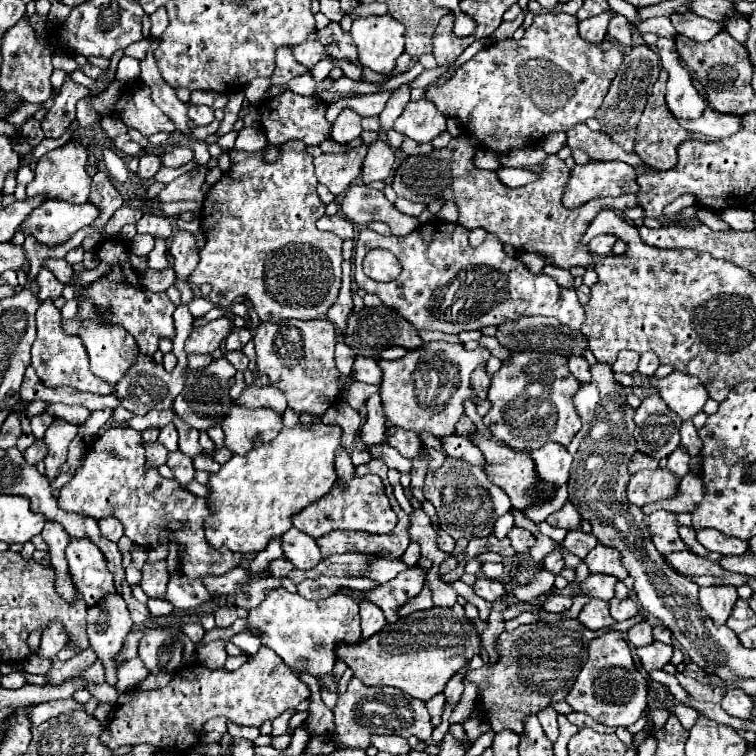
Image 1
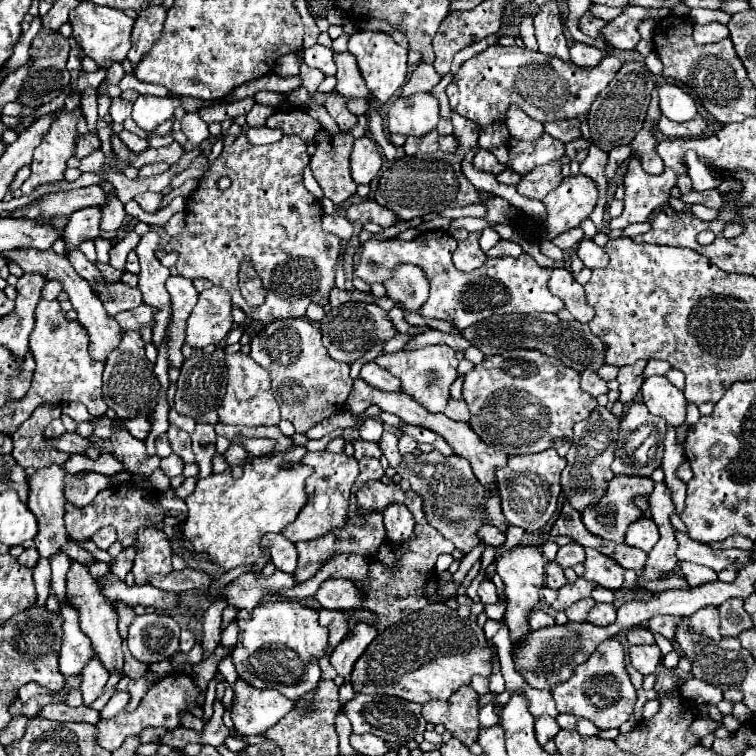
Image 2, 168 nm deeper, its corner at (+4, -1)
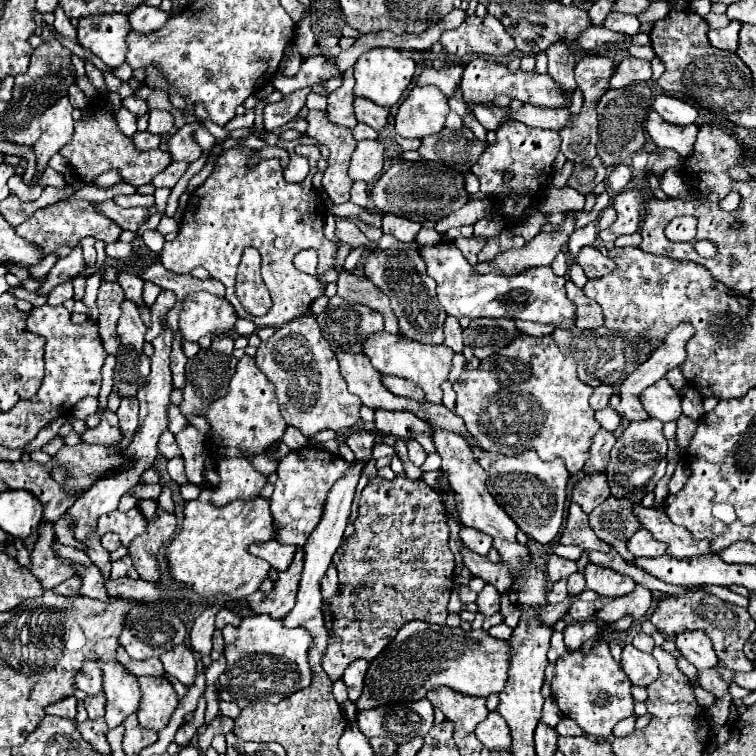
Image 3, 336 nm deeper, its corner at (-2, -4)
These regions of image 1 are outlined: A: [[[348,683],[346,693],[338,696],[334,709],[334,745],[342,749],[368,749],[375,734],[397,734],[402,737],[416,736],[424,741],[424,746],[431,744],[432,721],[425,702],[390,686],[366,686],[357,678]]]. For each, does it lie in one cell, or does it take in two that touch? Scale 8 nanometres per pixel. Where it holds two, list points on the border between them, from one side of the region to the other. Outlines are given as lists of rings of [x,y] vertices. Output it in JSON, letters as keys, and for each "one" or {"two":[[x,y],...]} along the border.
{"A":"one"}

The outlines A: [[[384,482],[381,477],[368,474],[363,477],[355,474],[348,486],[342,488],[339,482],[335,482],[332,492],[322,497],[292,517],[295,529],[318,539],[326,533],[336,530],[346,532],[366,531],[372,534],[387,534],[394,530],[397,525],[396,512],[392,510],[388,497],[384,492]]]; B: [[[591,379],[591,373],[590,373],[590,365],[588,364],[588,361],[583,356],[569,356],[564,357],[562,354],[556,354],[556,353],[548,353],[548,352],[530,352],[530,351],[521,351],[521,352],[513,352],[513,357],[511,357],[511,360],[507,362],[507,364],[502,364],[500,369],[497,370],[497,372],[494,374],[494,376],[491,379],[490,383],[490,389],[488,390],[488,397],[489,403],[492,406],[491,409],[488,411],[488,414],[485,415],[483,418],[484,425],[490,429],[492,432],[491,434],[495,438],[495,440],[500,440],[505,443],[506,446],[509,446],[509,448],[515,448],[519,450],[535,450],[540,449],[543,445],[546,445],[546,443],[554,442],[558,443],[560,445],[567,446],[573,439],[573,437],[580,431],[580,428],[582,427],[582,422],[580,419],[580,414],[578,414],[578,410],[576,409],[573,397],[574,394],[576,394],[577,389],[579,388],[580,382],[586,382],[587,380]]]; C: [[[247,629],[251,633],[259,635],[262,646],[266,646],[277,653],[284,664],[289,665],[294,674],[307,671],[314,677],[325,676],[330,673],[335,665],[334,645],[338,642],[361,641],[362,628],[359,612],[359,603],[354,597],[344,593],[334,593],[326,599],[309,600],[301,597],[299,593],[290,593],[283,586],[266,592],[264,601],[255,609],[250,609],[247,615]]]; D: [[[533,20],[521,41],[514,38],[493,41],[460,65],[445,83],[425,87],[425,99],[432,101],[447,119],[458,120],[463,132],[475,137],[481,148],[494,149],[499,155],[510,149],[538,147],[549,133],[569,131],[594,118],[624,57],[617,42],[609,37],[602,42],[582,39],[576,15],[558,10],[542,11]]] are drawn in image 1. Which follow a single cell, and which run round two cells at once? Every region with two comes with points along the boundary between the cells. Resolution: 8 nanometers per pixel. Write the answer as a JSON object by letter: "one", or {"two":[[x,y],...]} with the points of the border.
{"A":"one","B":{"two":[[567,357],[567,367],[579,382]]},"C":"one","D":"one"}

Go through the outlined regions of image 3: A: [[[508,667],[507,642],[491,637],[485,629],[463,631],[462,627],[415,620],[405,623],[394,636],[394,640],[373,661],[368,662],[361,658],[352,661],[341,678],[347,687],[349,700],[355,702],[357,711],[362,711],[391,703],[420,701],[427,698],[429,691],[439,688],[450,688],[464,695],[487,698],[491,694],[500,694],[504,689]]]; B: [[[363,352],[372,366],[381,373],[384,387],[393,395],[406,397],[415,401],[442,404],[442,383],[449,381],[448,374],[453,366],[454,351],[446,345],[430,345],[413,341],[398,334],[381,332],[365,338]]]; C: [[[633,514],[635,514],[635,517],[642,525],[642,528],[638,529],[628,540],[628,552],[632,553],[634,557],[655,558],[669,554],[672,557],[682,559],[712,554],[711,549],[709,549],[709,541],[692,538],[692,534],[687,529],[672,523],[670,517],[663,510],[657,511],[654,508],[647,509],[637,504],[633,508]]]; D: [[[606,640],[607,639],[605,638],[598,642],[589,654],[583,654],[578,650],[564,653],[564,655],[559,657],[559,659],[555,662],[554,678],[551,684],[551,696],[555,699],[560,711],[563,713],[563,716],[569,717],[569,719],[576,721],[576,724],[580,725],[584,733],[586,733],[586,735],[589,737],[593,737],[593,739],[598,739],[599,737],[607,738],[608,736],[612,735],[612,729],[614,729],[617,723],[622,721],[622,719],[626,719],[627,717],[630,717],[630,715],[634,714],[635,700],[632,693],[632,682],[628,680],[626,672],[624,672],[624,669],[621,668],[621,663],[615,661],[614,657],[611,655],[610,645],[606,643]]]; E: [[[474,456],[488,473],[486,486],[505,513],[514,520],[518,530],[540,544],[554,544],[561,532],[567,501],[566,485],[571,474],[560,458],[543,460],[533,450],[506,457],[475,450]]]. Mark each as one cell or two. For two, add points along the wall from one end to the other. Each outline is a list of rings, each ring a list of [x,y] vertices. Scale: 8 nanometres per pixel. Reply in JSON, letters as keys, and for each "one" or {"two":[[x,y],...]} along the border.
{"A":{"two":[[369,662],[363,677],[361,693],[354,701]]},"B":{"two":[[381,374],[399,375],[404,379],[411,380],[418,385],[426,400]]},"C":{"two":[[642,528],[646,528],[657,540],[662,541],[667,546],[667,553]]},"D":"one","E":"one"}

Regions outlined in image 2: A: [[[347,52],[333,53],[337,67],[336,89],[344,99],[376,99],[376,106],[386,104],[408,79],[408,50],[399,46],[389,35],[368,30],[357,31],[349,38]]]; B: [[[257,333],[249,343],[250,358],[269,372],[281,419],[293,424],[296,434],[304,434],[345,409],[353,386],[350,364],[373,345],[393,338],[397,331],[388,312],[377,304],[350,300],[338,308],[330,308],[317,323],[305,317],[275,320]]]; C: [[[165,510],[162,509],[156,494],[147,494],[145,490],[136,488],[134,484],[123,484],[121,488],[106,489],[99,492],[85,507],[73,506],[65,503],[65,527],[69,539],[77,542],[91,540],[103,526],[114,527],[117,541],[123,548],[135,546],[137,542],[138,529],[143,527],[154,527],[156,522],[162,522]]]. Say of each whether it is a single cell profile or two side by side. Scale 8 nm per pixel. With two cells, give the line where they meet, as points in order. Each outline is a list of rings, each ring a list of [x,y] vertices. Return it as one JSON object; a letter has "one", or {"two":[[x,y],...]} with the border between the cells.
{"A":{"two":[[347,52],[356,62],[366,89],[371,94]]},"B":{"two":[[317,323],[316,326],[321,333],[321,344],[325,350],[334,359],[349,365]]},"C":"one"}

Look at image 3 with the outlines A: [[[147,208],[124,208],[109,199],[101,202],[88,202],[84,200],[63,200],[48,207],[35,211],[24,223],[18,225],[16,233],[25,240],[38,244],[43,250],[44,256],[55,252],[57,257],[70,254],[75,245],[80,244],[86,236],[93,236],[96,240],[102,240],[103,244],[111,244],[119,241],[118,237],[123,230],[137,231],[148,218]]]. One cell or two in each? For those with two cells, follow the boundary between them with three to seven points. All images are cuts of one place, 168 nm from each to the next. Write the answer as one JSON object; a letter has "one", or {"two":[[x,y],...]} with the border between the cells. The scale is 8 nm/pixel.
{"A":{"two":[[93,202],[92,205],[100,213],[107,215],[122,230]]}}

